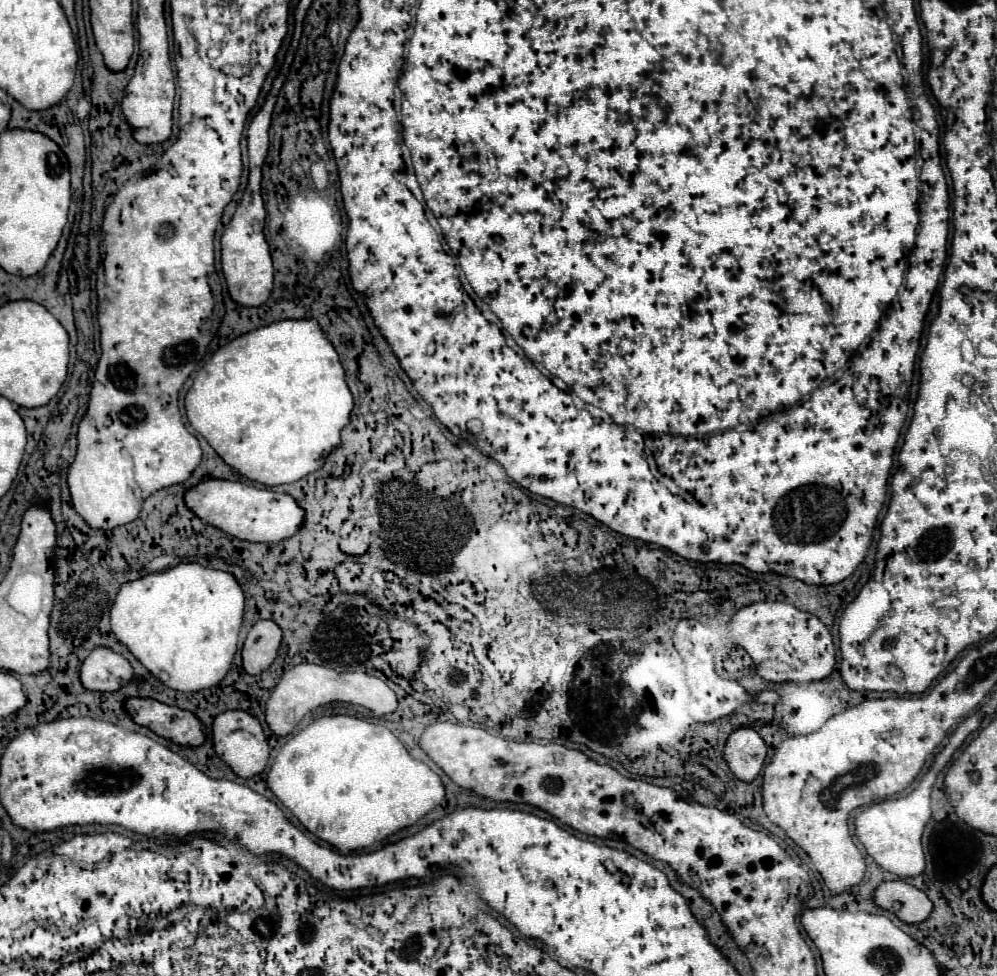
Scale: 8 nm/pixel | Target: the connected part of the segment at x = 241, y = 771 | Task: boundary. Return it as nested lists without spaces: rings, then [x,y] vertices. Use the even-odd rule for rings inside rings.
[[[227,710],[215,718],[213,744],[215,744],[215,754],[223,758],[231,766],[231,770],[241,778],[251,778],[255,774],[261,774],[267,766],[269,746],[267,746],[263,728],[255,716],[243,710]]]

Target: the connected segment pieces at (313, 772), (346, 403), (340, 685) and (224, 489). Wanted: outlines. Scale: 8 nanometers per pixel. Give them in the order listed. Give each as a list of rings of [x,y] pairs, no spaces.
[[[321,716],[295,734],[267,774],[271,792],[317,838],[349,854],[415,824],[441,804],[445,786],[385,726],[355,716]]]
[[[299,318],[299,320],[279,320],[273,322],[269,326],[261,326],[253,332],[247,332],[239,338],[235,338],[233,342],[229,342],[227,346],[221,346],[213,358],[199,370],[199,374],[193,380],[193,386],[189,388],[187,396],[185,396],[185,410],[187,410],[187,418],[189,424],[205,436],[205,440],[215,448],[215,452],[231,466],[235,468],[239,474],[243,474],[249,480],[261,482],[265,486],[279,486],[279,484],[291,484],[297,482],[301,478],[305,478],[307,474],[317,472],[323,464],[325,458],[329,456],[331,450],[335,450],[341,444],[341,430],[349,424],[351,418],[351,410],[353,410],[353,396],[349,392],[349,386],[345,382],[345,370],[339,362],[339,356],[333,348],[333,344],[329,342],[329,338],[325,336],[325,332],[321,330],[319,322],[313,318]]]
[[[297,664],[285,672],[267,700],[267,724],[277,736],[287,736],[299,724],[299,720],[313,708],[329,702],[351,702],[369,708],[377,716],[385,716],[397,710],[397,694],[377,676],[363,672],[337,672],[319,664]]]
[[[207,480],[187,490],[187,506],[205,522],[247,542],[281,542],[297,534],[303,526],[305,510],[297,500],[283,492],[255,488],[231,480]]]

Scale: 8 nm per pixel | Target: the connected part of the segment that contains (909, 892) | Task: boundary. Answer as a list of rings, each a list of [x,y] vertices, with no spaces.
[[[905,880],[883,882],[875,892],[875,902],[877,906],[897,914],[907,924],[923,922],[933,912],[933,902],[927,894]]]

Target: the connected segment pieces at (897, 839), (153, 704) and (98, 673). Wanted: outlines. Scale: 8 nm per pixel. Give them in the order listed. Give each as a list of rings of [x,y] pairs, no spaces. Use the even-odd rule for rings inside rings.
[[[971,716],[967,720],[963,720],[957,730],[953,732],[953,736],[949,738],[947,746],[937,754],[937,758],[933,760],[931,770],[921,778],[919,786],[903,796],[903,798],[895,798],[895,800],[883,800],[883,802],[875,802],[871,806],[867,806],[861,814],[857,814],[855,818],[855,826],[857,826],[857,836],[863,842],[865,850],[869,856],[875,858],[875,862],[887,870],[893,872],[897,876],[909,878],[909,876],[919,876],[925,870],[925,854],[921,848],[921,836],[923,830],[931,818],[931,788],[937,780],[937,774],[947,766],[947,762],[953,758],[955,750],[963,744],[963,740],[975,732],[979,726],[971,724]]]
[[[129,698],[127,712],[131,718],[151,728],[157,736],[173,740],[181,746],[201,746],[205,742],[205,732],[201,730],[201,720],[189,712],[151,698]]]
[[[95,648],[81,666],[81,682],[89,690],[115,692],[129,684],[133,678],[133,668],[129,660],[111,648]]]

